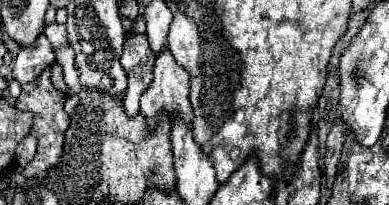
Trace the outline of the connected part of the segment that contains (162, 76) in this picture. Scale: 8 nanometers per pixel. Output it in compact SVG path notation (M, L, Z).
M164 48L158 52L154 64L154 78L150 88L140 98L140 112L146 116L148 128L154 128L160 112L180 112L180 116L190 124L192 122L192 106L190 106L190 72L178 66L172 52Z

